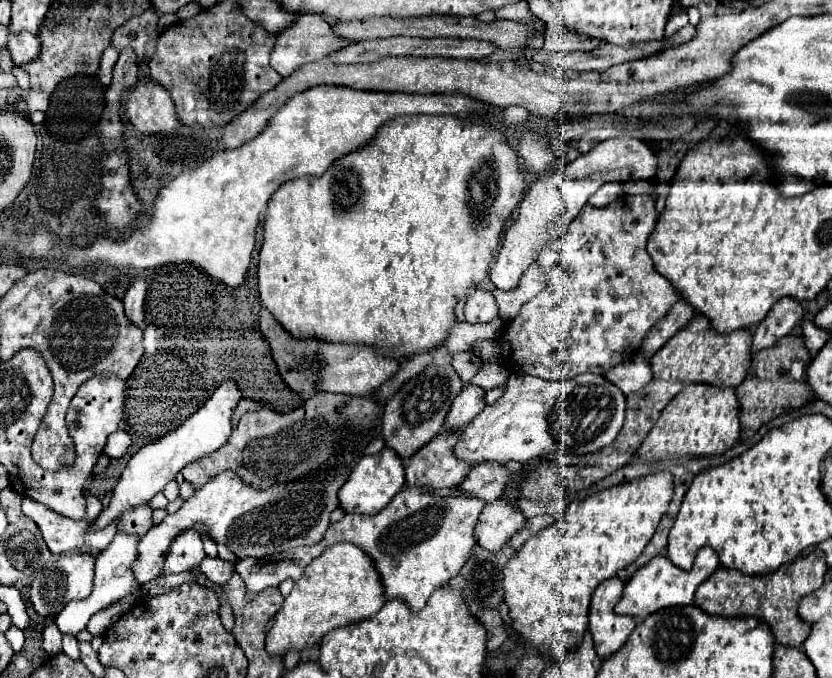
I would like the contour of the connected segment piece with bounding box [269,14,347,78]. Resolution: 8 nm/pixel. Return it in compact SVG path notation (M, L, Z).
M303 14L293 22L293 26L287 26L279 34L275 34L275 44L271 48L271 60L269 62L271 62L271 68L277 70L285 78L291 72L295 72L299 66L303 66L307 62L315 62L319 58L325 58L329 52L339 50L343 46L347 46L347 42L341 40L321 16Z

